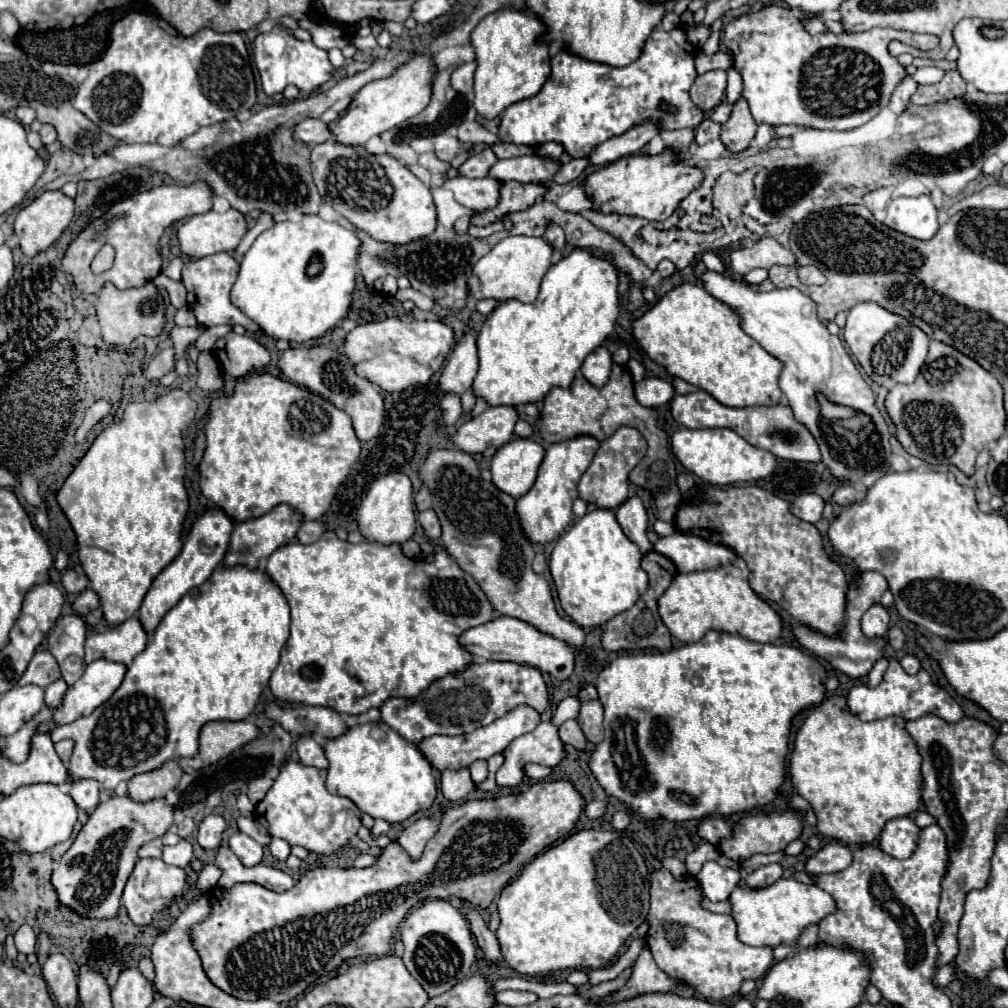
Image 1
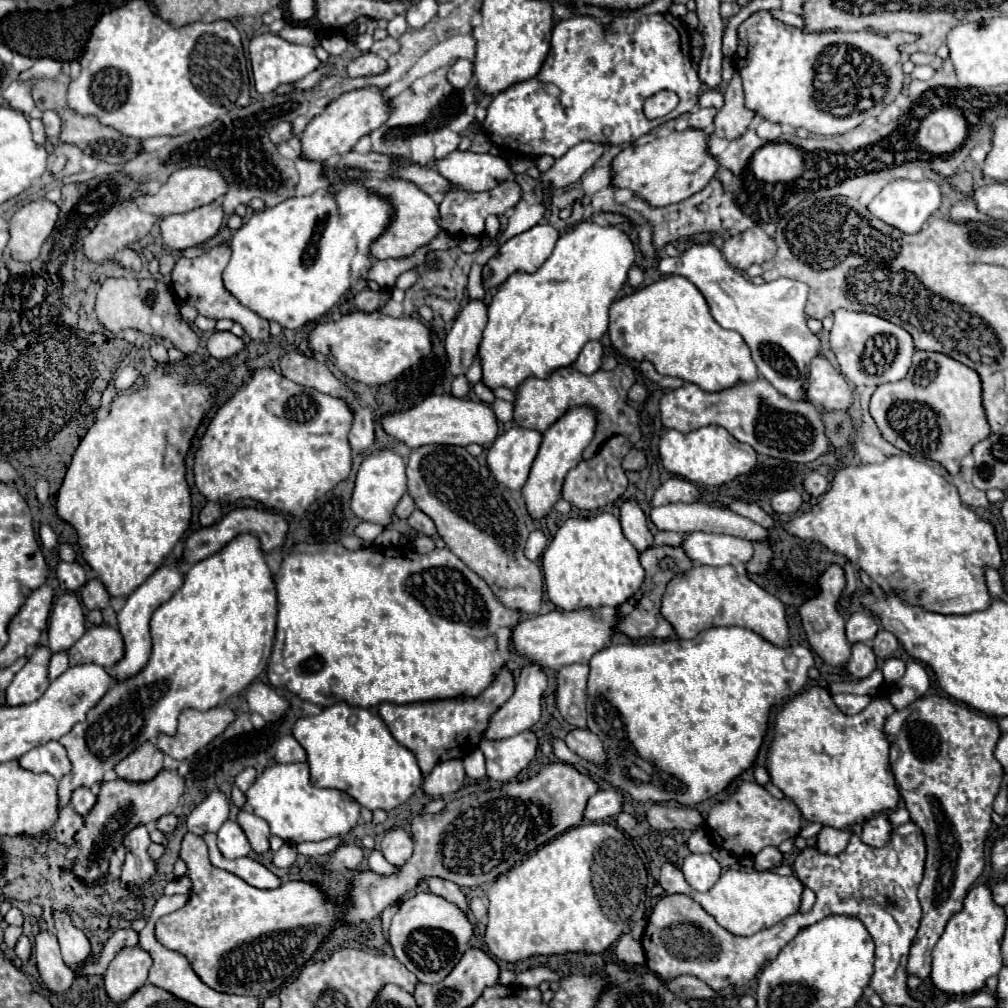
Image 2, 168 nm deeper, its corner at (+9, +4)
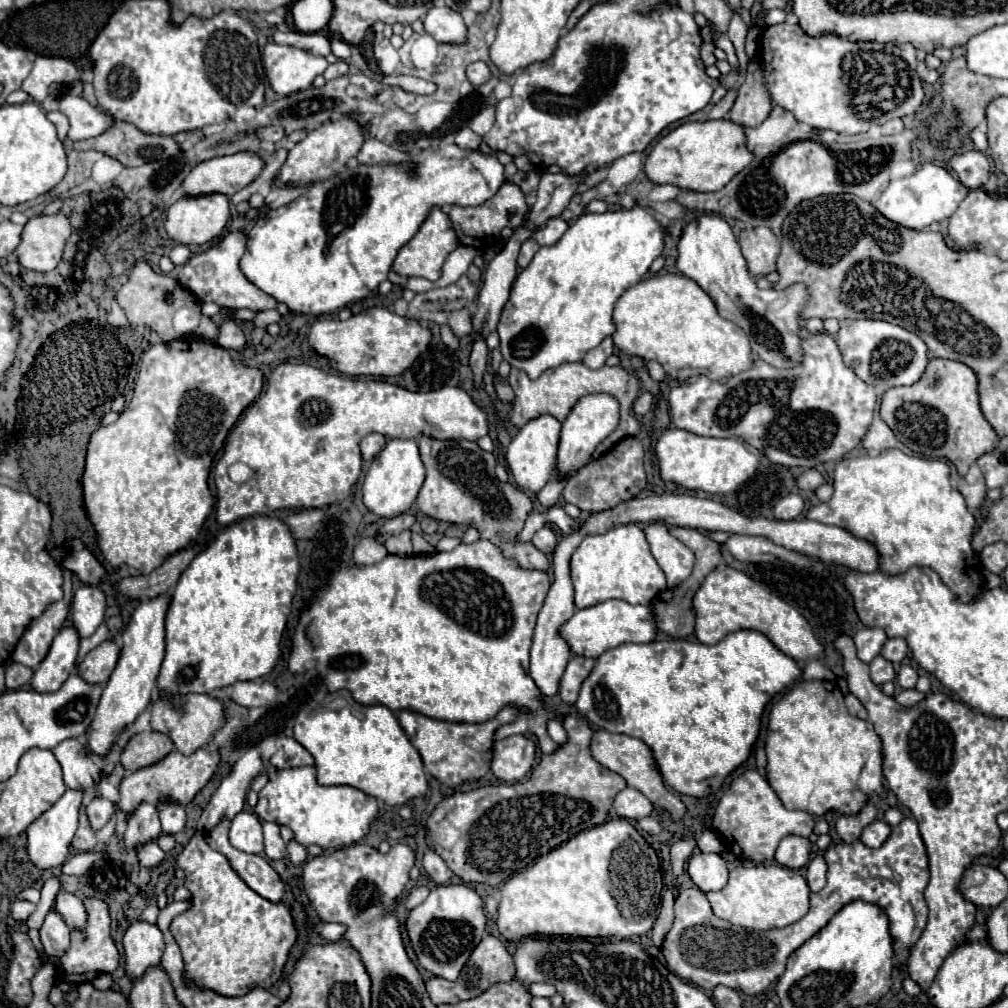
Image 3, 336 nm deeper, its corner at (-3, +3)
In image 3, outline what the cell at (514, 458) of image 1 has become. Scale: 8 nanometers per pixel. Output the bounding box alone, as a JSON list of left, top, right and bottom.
[506,414,562,494]

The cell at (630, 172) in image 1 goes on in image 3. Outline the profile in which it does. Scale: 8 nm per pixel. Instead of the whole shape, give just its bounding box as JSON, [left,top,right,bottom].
[646,120,754,192]

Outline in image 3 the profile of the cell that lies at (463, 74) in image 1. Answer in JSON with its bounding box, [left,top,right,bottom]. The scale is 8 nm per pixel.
[466,62,490,86]

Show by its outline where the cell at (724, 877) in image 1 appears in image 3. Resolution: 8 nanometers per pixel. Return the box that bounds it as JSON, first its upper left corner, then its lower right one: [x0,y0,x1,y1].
[688,854,728,892]

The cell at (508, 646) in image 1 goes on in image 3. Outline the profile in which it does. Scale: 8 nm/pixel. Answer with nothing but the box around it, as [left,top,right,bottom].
[562,600,658,658]

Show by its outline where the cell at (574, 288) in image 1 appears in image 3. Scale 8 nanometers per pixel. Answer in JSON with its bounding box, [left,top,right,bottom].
[498,204,666,378]

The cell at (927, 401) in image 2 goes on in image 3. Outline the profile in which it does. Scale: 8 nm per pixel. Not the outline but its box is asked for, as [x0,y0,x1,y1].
[880,358,1000,476]

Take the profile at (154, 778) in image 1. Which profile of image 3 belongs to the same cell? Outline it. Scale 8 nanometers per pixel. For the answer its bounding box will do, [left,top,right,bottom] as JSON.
[120,732,174,772]

